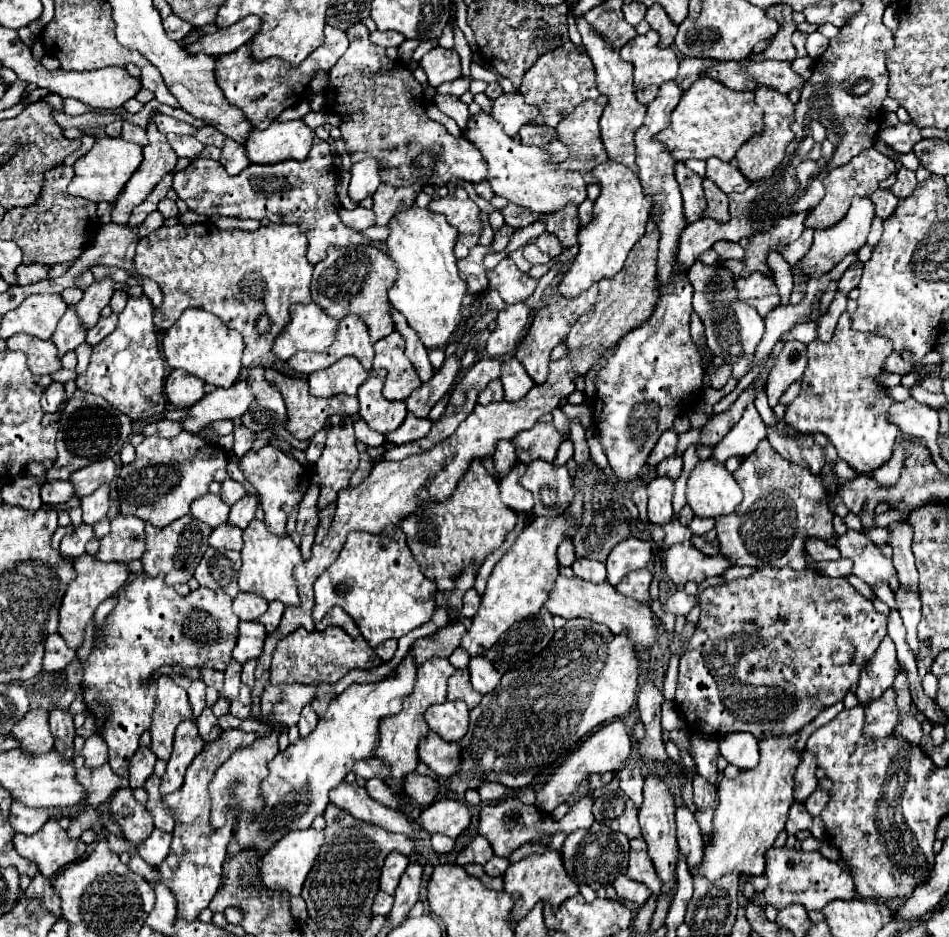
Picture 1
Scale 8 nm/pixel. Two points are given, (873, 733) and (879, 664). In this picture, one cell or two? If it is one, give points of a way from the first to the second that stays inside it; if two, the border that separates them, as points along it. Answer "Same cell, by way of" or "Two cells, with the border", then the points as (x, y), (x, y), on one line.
Two cells, with the border (864, 706), (868, 703), (871, 703), (872, 701), (875, 701), (876, 699), (879, 699), (884, 694), (884, 691), (887, 691), (889, 688), (891, 688)

